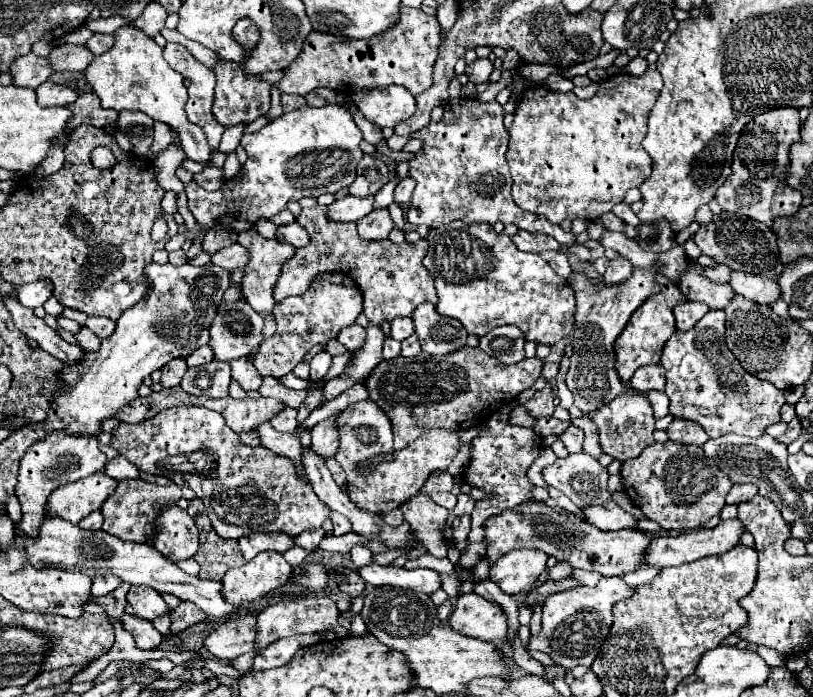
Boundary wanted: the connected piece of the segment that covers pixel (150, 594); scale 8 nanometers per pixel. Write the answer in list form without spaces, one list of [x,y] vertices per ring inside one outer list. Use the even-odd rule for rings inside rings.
[[[131,587],[127,593],[127,603],[135,609],[137,617],[147,621],[169,615],[169,605],[155,589],[149,587]]]

